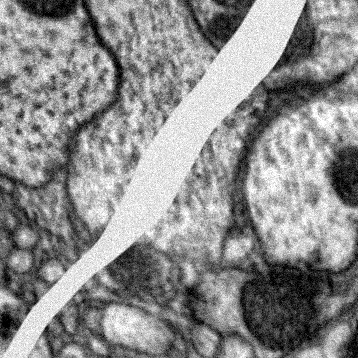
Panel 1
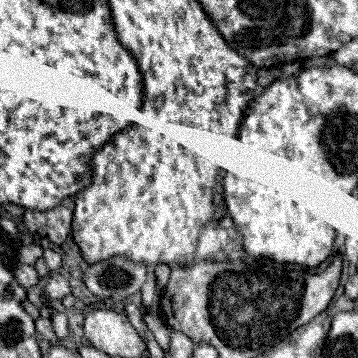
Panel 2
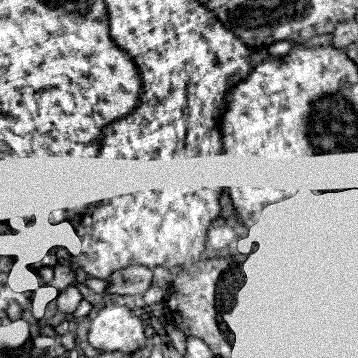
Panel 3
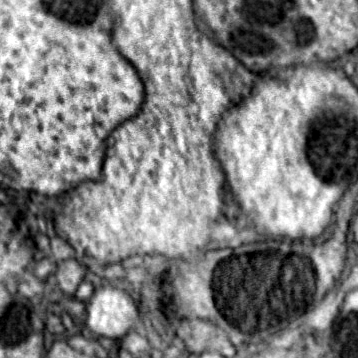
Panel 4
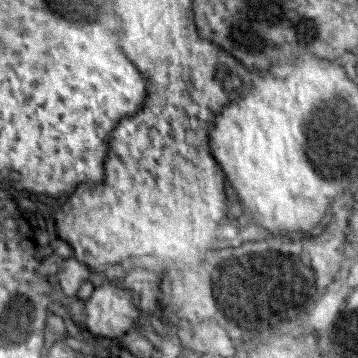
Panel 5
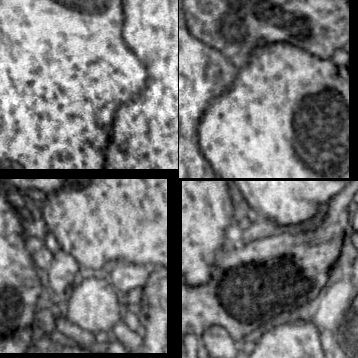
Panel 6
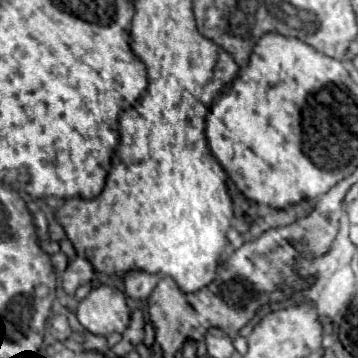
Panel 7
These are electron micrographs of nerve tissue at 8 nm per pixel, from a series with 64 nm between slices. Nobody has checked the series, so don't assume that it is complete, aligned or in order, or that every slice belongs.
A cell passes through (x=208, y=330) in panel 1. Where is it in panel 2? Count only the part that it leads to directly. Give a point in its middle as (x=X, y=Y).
(x=181, y=349)

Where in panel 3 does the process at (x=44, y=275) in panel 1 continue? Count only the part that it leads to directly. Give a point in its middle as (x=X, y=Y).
(x=69, y=298)

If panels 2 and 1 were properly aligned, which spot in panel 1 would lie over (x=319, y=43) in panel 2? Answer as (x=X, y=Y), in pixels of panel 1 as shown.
(x=327, y=65)

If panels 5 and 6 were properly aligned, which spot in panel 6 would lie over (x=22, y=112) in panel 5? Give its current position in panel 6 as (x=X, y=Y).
(x=21, y=102)

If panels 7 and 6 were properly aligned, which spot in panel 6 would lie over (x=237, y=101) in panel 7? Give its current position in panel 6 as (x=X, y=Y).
(x=228, y=99)

